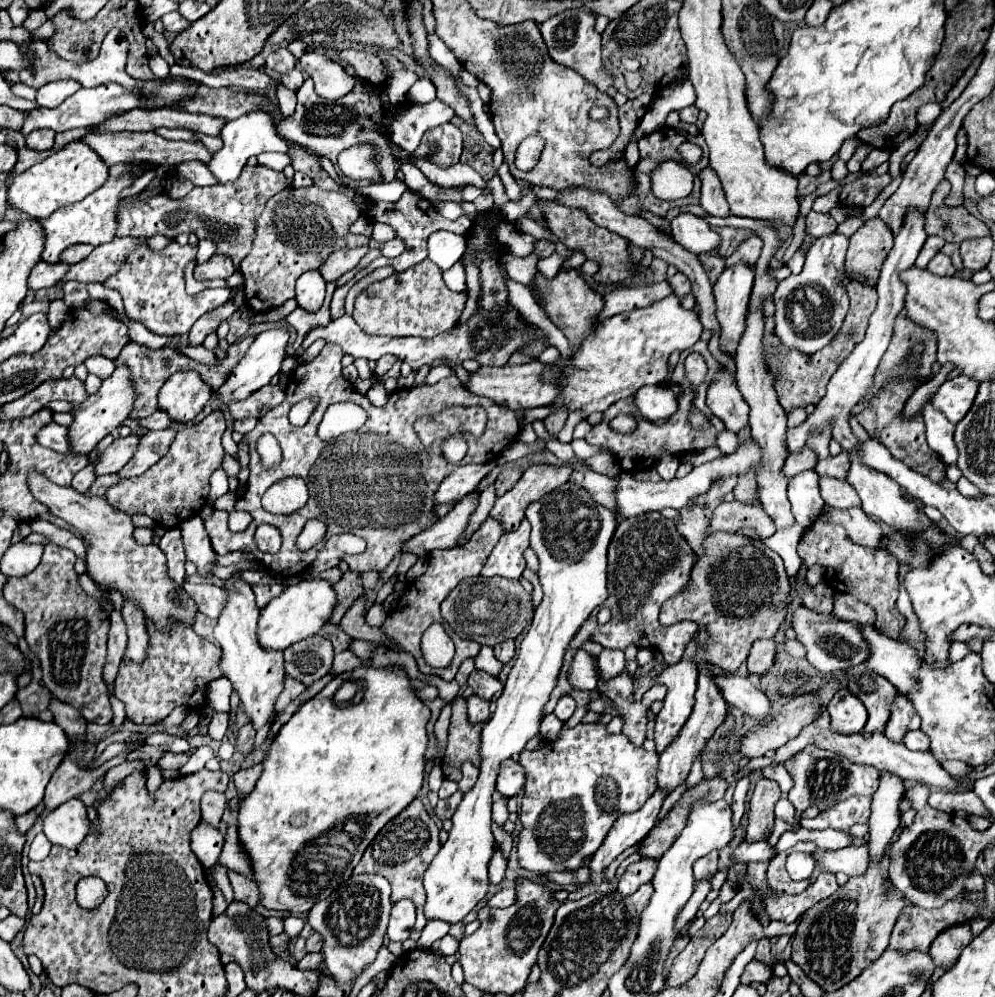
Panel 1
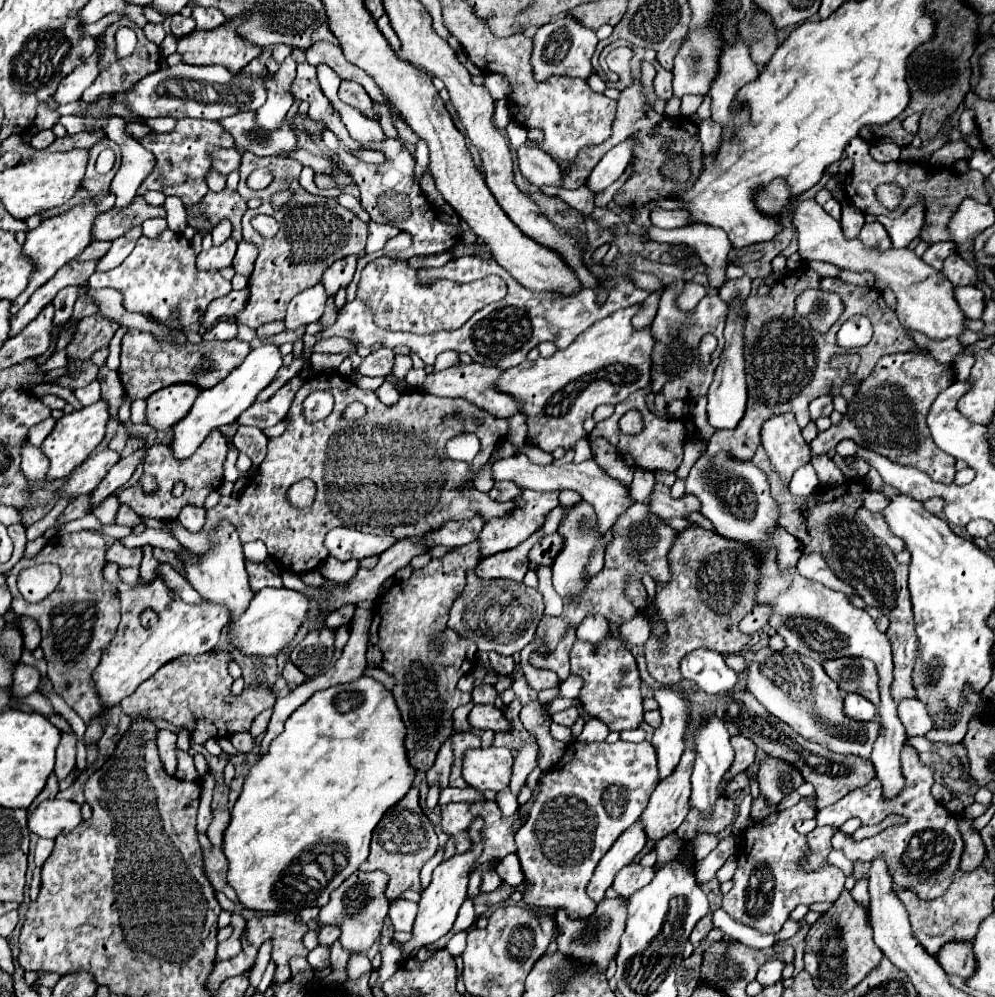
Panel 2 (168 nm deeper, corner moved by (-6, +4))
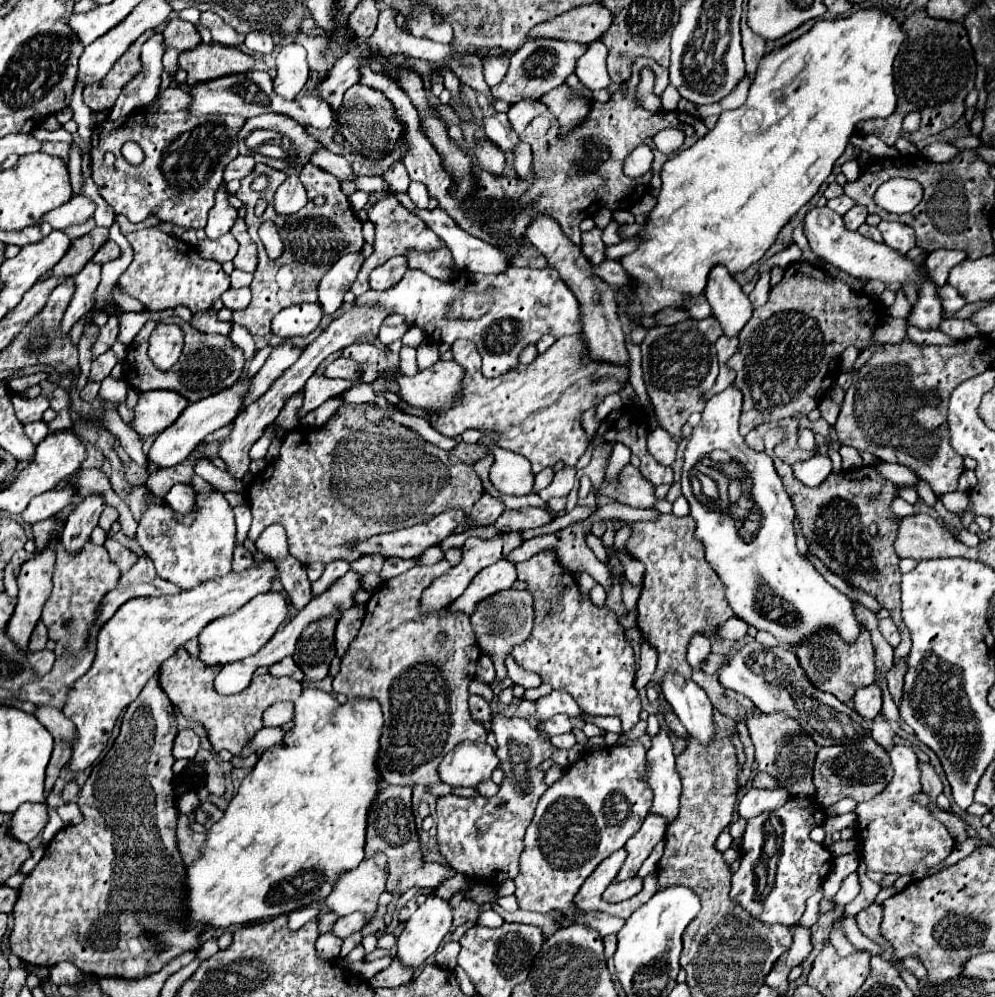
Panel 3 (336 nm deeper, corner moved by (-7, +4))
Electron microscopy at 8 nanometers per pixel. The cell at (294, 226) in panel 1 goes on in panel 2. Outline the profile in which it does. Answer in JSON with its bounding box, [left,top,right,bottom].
[236,174,366,330]

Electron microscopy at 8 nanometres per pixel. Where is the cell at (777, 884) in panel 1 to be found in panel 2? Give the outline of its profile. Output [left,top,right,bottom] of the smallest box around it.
[808,826,838,870]

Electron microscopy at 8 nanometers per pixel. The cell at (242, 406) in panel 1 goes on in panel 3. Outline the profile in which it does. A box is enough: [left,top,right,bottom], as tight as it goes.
[275,390,303,430]

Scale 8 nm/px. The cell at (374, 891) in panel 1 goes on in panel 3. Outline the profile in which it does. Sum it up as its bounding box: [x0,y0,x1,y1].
[325,856,387,924]

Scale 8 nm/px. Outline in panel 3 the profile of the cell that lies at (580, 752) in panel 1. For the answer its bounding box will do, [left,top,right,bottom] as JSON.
[515,744,653,936]

